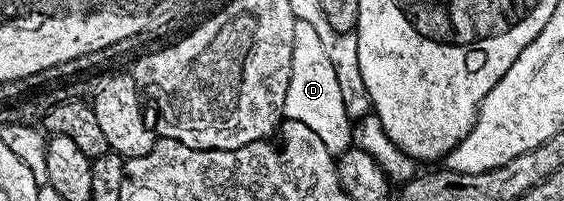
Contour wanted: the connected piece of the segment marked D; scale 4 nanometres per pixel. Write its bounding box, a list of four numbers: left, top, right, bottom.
[285,20,355,157]

